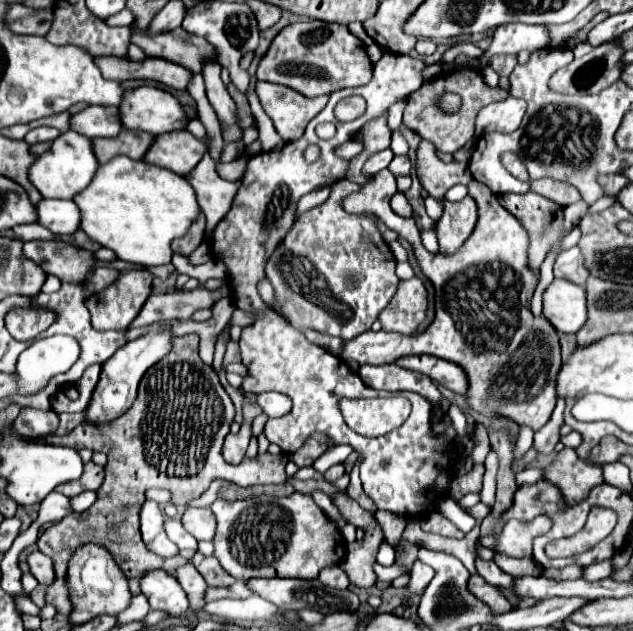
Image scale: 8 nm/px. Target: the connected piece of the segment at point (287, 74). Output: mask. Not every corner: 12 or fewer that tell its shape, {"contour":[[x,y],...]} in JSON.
{"contour":[[284,26],[258,80],[310,98],[368,84],[372,62],[348,26]]}

